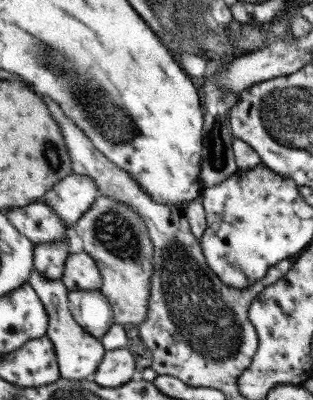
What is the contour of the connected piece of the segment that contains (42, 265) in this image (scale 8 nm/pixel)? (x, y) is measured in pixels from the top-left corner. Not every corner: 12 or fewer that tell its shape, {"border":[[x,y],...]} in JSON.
{"border":[[70,239],[33,245],[33,269],[61,279]]}

